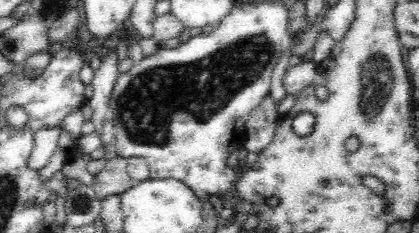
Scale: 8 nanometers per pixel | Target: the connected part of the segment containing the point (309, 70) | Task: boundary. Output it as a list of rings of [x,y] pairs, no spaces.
[[[306,57],[297,65],[292,65],[286,69],[282,76],[282,85],[285,96],[276,102],[276,111],[284,115],[294,105],[294,99],[305,90],[310,83],[316,81],[318,63],[310,57]]]

